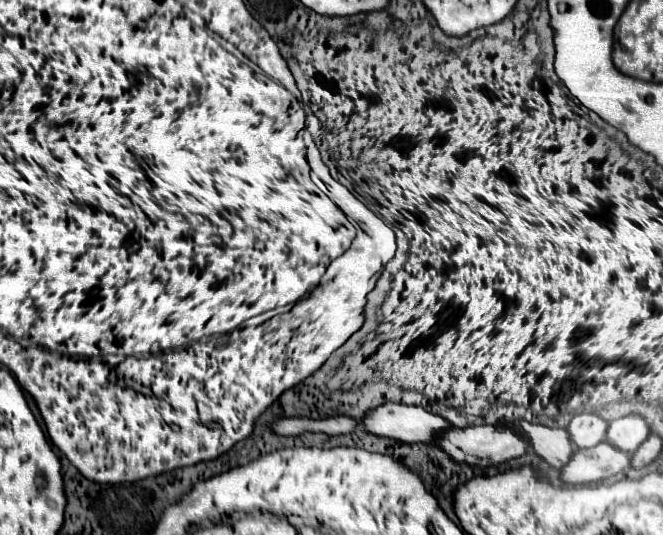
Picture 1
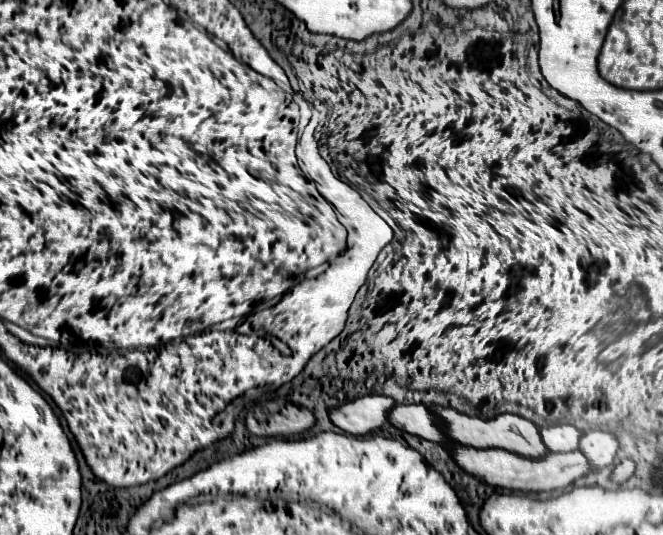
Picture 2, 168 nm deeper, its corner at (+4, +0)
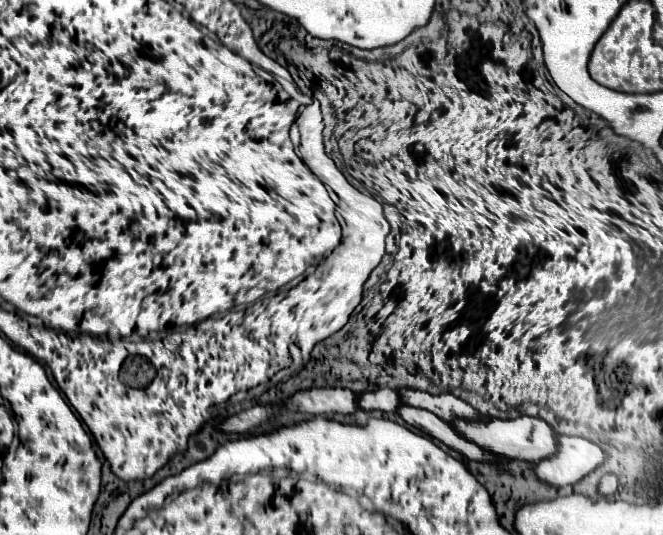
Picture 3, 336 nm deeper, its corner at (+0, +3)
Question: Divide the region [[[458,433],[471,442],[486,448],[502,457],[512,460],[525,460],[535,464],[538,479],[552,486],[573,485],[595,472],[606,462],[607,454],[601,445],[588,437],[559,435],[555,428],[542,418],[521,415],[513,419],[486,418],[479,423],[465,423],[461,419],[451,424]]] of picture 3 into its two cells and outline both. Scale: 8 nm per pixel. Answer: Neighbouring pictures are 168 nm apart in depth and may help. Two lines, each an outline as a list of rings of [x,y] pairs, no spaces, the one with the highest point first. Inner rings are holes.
[[[530,415],[504,420],[489,417],[479,423],[465,423],[459,419],[451,425],[471,442],[476,442],[486,450],[507,459],[525,460],[537,464],[538,461],[558,453],[559,433],[542,418]]]
[[[558,435],[558,442],[558,453],[534,466],[538,479],[552,486],[573,485],[606,462],[605,449],[588,437]]]

